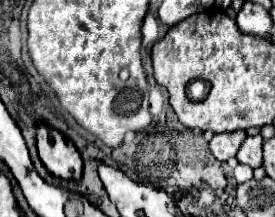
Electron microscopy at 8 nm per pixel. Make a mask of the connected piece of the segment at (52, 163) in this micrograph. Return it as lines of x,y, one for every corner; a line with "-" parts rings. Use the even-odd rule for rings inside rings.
48,125
38,127
38,155
44,167
60,179
74,179
82,177
82,157
74,143
70,143
60,131
54,131

